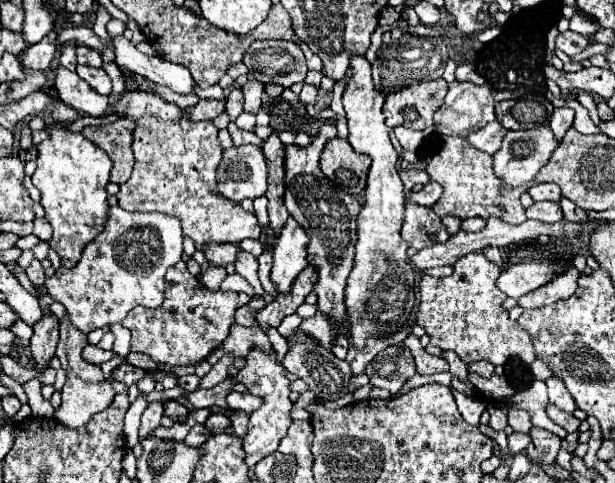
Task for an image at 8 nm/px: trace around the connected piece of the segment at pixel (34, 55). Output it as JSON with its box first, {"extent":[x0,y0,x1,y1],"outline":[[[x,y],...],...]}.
{"extent":[19,31,57,71],"outline":[[[51,31],[39,43],[27,47],[27,51],[19,57],[21,59],[21,67],[33,69],[33,71],[47,71],[51,67],[51,61],[55,57],[55,51],[57,51],[55,37],[57,37],[57,33]]]}

